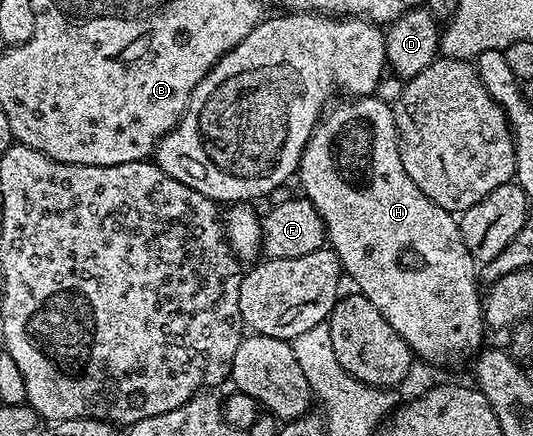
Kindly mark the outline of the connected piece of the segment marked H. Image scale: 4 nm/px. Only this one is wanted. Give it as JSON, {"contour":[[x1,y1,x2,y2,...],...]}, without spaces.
{"contour":[[360,95,344,98,344,103,336,102,309,137,299,162,297,180,303,186,302,194,327,224,330,250,339,256,346,278,359,286,356,287,358,294,377,305,381,317,397,329,412,352,427,363,463,363,467,358,468,362,479,354,485,343,483,299,476,261,469,249,465,249,458,218,429,201,429,197,413,185,413,177,405,173,392,104,379,98]]}

